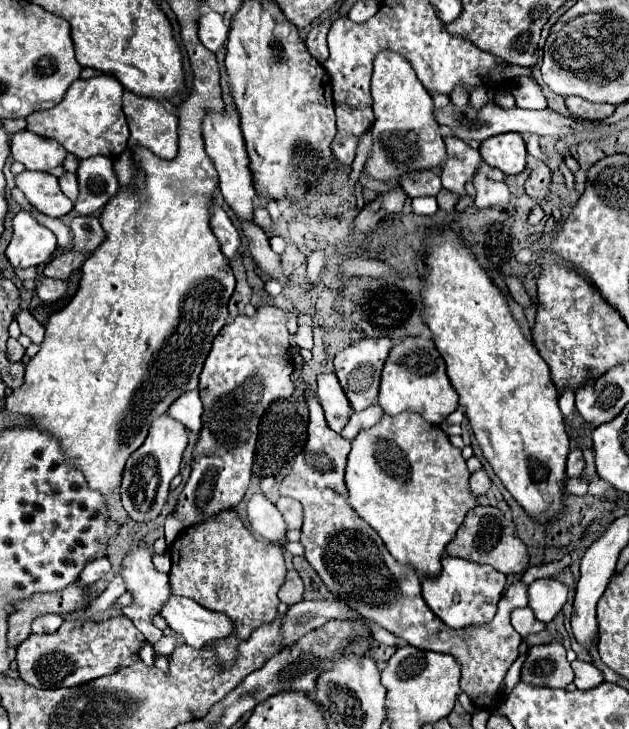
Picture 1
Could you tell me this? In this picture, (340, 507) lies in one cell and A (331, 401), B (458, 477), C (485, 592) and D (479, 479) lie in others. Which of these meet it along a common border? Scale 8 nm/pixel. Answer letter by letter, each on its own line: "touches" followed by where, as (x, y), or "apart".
A: touches (325, 419)
B: touches (368, 523)
C: touches (444, 622)
D: apart

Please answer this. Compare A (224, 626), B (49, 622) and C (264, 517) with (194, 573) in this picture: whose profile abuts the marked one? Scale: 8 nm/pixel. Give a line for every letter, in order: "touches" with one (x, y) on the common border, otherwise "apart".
A: touches (214, 611)
B: apart
C: touches (260, 537)

